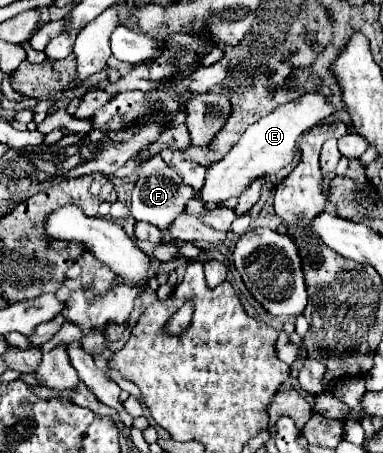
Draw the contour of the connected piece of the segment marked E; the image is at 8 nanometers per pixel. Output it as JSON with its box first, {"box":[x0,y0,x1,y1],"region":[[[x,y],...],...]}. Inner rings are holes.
{"box":[201,92,335,204],"region":[[[309,92],[309,94],[303,94],[295,102],[275,108],[271,114],[267,114],[259,122],[251,124],[245,130],[245,134],[241,136],[241,140],[225,154],[225,158],[215,162],[209,168],[205,186],[201,190],[203,200],[219,204],[229,198],[237,198],[245,190],[245,186],[249,186],[255,178],[265,176],[267,172],[277,172],[279,168],[287,166],[293,160],[299,136],[303,132],[311,130],[313,126],[317,126],[323,118],[327,118],[333,112],[335,112],[335,108],[325,100],[325,96],[321,96],[317,92]]]}

